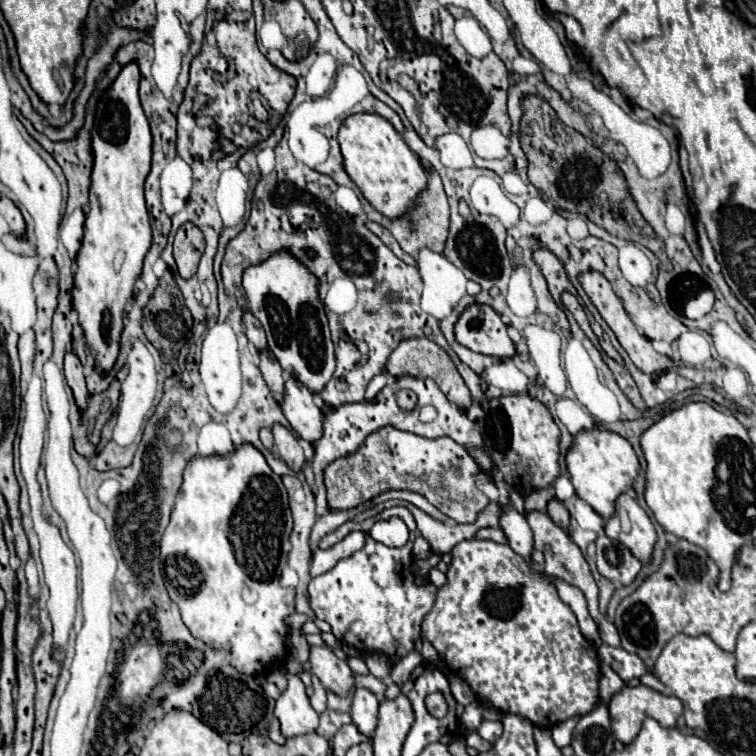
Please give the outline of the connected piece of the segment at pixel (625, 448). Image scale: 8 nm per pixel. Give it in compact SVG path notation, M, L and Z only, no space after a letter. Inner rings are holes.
M598 428L590 432L584 430L574 438L574 446L566 454L566 462L576 494L604 518L614 514L614 500L620 494L632 490L632 484L640 470L640 460L634 448L630 446L630 442L614 432L598 430Z

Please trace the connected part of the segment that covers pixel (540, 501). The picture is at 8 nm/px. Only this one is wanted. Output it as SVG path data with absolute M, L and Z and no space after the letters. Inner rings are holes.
M554 486L534 490L534 492L528 494L526 500L524 500L525 511L542 511L546 508L548 502L550 502L552 498L554 498Z

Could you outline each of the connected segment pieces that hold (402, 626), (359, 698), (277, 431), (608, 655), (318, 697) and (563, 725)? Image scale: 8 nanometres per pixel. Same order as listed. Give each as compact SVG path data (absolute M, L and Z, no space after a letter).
M394 506L364 522L346 522L336 532L324 536L320 540L320 548L334 546L354 530L370 532L374 522L388 520L392 516L398 516L410 530L410 538L404 546L390 548L366 536L366 544L362 550L350 554L348 558L342 558L326 574L312 578L308 586L308 598L316 618L328 622L332 626L332 634L340 642L346 642L364 654L380 652L388 656L392 662L396 662L398 658L414 650L414 642L420 638L420 622L432 610L438 592L438 588L432 582L426 584L416 582L414 556L412 556L416 522L412 512L404 506Z
M358 688L354 694L354 702L352 702L352 710L350 710L352 722L354 726L366 736L370 738L376 730L376 720L378 720L378 700L372 692Z
M274 424L272 434L274 434L274 452L276 452L276 456L280 460L284 460L290 466L290 470L300 472L306 458L304 458L304 452L302 452L300 444L298 444L298 438L288 428L284 428L280 424Z
M602 644L598 648L598 658L604 664L608 664L624 682L628 682L632 678L640 678L642 674L646 674L646 666L644 666L642 658L626 652L624 648L612 648L608 644Z
M314 680L314 694L312 694L312 698L310 698L310 704L312 704L312 708L318 712L318 714L322 714L324 710L326 710L326 690L324 690L324 686L320 684L320 682L316 682Z
M570 718L570 720L564 720L552 728L552 740L558 748L564 748L566 744L570 744L572 730L574 730L576 722L578 722L578 718Z

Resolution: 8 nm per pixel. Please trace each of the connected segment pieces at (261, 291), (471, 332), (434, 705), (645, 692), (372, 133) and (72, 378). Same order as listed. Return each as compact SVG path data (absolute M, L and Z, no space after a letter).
M278 252L258 266L244 272L244 290L250 312L260 320L268 336L268 348L278 358L282 370L318 394L334 376L334 346L330 340L328 318L318 296L318 282L310 270L288 252Z
M472 304L464 310L456 322L456 340L484 356L512 358L516 354L516 346L508 336L508 326L484 304Z
M434 692L434 694L430 694L430 696L426 698L426 710L428 710L432 716L442 718L442 716L446 716L446 712L448 712L448 704L446 704L446 700L444 700L444 696L442 696L440 692Z
M624 686L608 704L608 710L610 710L610 718L612 718L612 732L616 736L616 740L620 740L622 744L630 744L640 728L642 728L642 722L648 718L654 718L662 728L674 728L676 726L676 720L682 716L682 702L676 698L676 696L664 696L660 692L654 692L652 688L648 686L636 686L636 688L628 688Z
M354 114L340 126L338 142L344 156L344 170L364 198L386 218L402 218L414 206L416 196L426 188L428 176L418 156L406 146L394 126L378 114Z
M70 350L64 358L64 374L68 380L68 386L72 388L76 406L80 412L86 410L86 400L88 400L88 390L86 390L86 382L84 382L84 372L82 372L82 364L78 360L78 356Z

